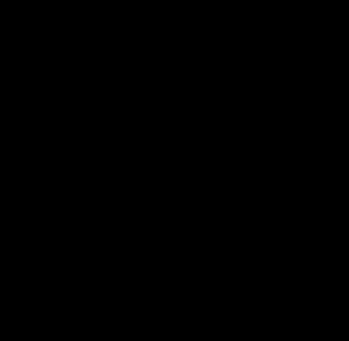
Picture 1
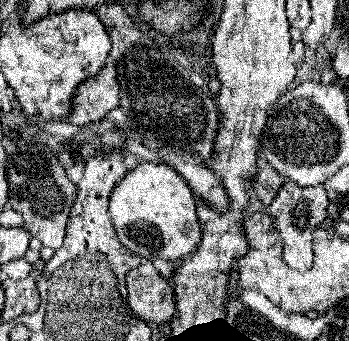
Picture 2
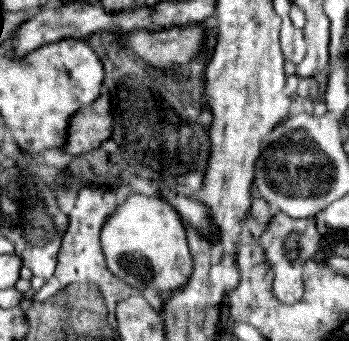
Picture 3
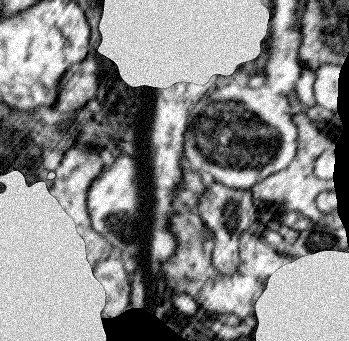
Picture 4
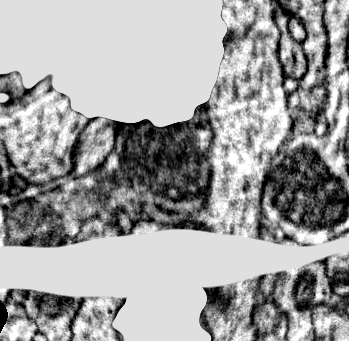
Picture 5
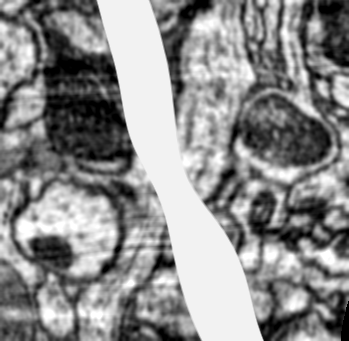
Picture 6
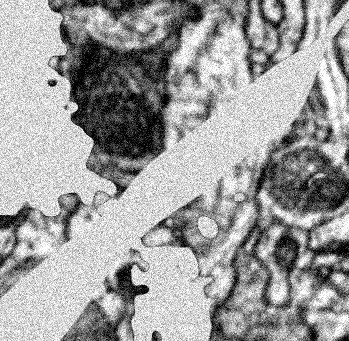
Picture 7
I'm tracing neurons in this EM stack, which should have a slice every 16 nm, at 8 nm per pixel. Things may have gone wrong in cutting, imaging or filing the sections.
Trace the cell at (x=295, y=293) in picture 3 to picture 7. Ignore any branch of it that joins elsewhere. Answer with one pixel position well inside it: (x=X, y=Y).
(x=283, y=248)

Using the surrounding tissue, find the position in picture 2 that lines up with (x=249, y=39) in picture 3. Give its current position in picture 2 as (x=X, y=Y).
(x=255, y=6)

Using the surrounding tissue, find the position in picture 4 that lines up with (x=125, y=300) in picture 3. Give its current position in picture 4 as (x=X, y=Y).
(x=103, y=260)

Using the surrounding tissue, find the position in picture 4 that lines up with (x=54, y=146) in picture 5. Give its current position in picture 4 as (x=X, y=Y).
(x=42, y=73)

